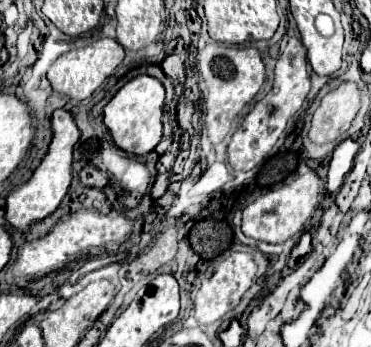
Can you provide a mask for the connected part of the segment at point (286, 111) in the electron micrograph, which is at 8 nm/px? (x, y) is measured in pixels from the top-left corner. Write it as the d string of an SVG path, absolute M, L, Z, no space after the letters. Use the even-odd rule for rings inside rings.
M293 37L293 39L289 39L285 51L279 55L279 61L275 65L275 81L273 81L271 91L261 101L257 101L253 105L253 109L243 119L241 127L231 137L227 159L229 159L229 165L233 171L249 171L257 163L265 161L271 147L277 143L279 135L283 133L289 117L295 115L301 109L303 101L307 99L309 87L311 87L311 83L309 83L309 73L307 73L305 47L301 45L299 39Z

